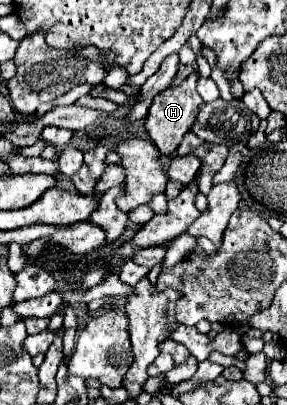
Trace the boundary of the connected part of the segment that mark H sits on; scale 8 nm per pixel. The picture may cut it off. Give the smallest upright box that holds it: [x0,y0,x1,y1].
[146,72,202,154]

